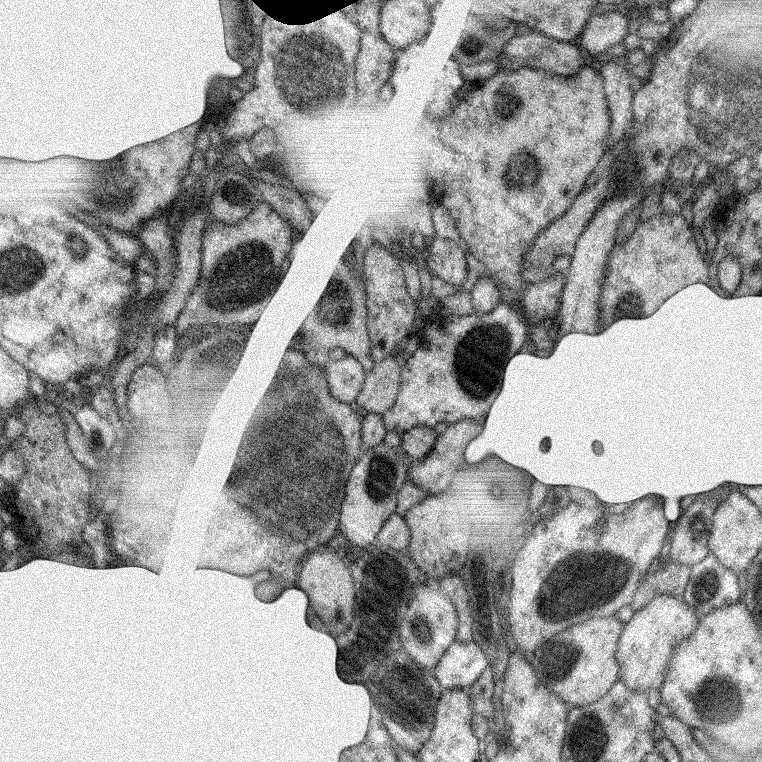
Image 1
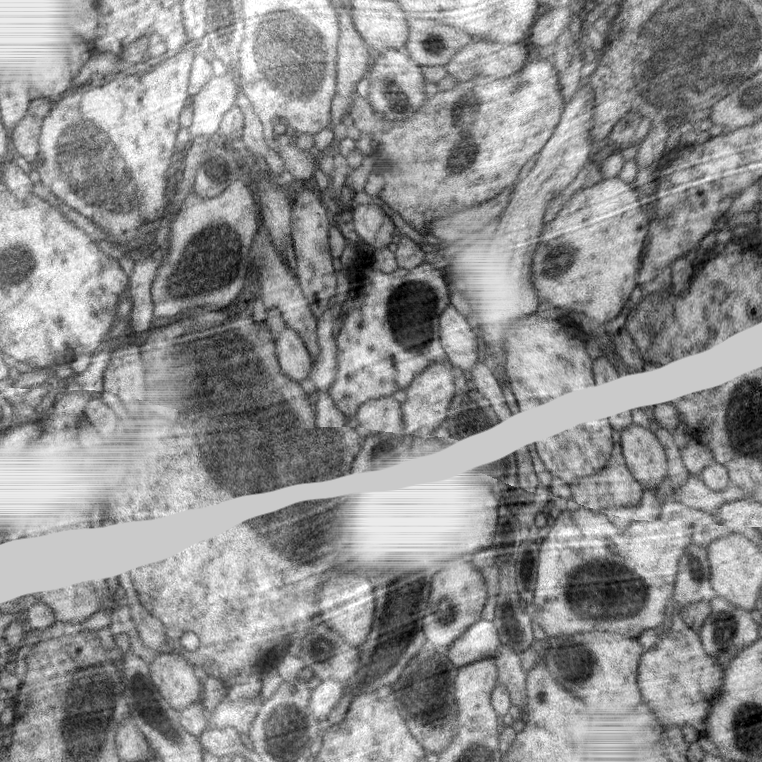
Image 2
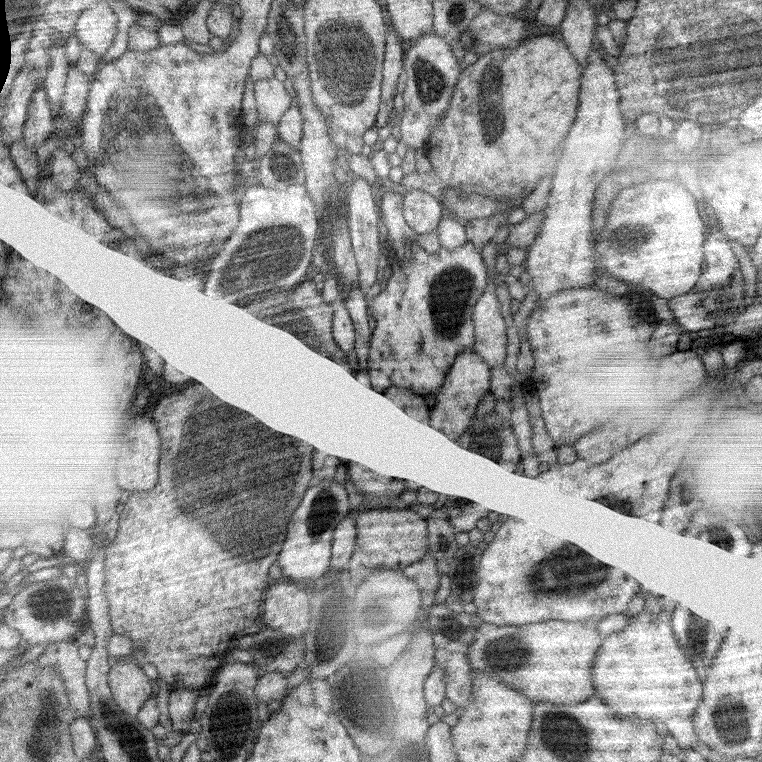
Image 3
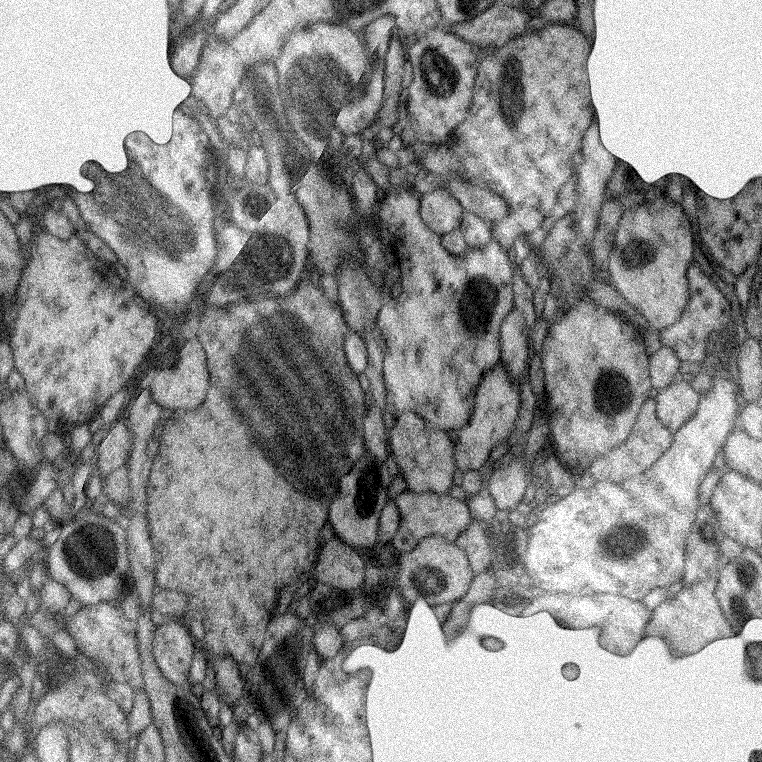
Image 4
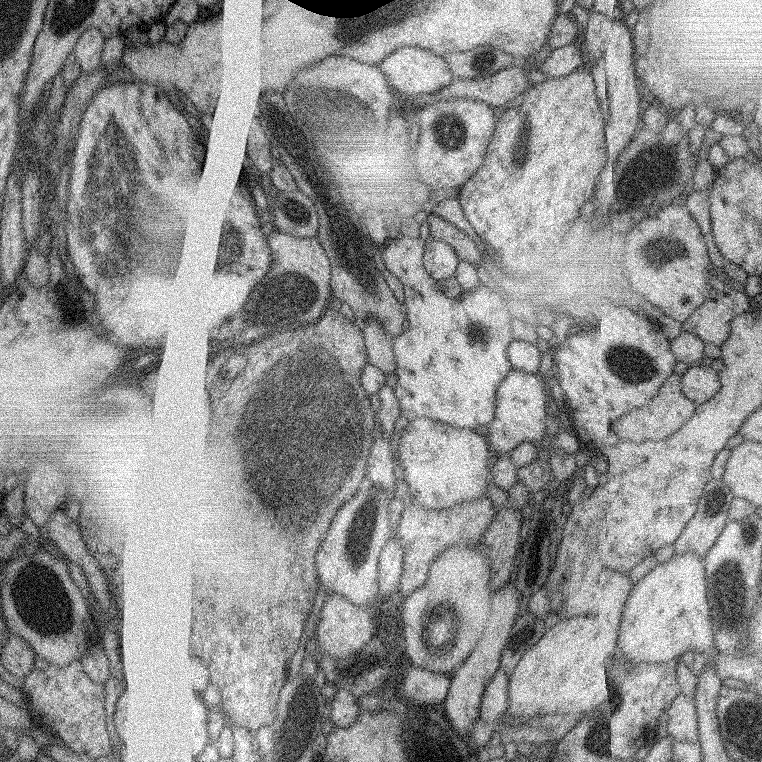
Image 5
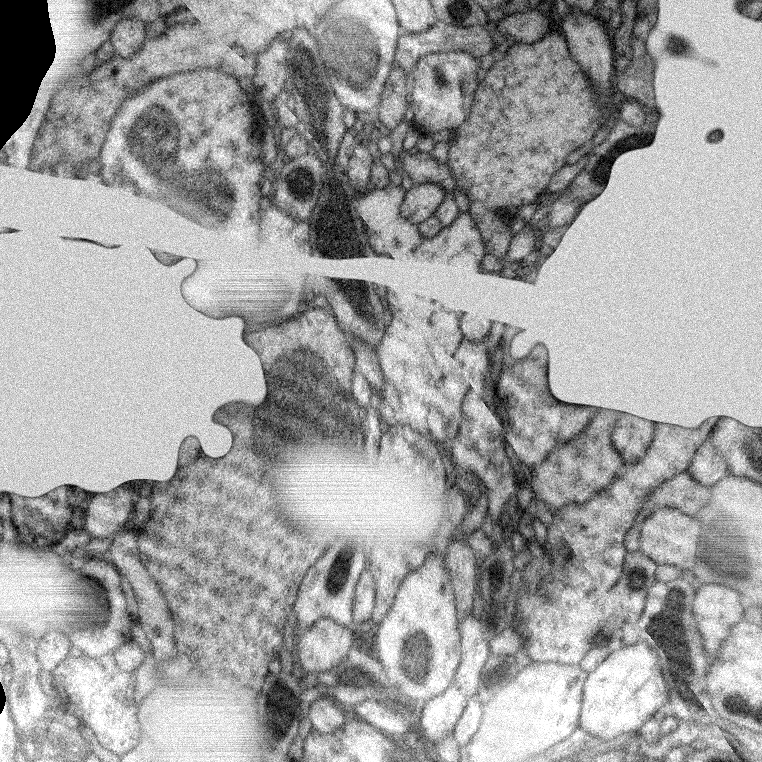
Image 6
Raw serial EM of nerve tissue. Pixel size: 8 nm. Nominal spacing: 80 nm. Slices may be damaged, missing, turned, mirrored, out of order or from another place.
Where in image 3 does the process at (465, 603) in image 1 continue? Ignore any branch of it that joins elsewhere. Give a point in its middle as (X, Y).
(423, 571)

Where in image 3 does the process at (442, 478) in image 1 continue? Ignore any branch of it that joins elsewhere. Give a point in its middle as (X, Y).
(454, 408)

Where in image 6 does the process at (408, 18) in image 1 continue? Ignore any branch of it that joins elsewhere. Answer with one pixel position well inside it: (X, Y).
(414, 10)

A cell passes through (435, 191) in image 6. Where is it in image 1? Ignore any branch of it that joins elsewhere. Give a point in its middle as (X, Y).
(445, 259)

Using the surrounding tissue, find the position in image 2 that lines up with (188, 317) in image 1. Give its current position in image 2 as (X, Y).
(164, 303)

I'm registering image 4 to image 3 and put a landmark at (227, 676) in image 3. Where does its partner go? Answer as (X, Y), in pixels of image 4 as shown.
(273, 635)

